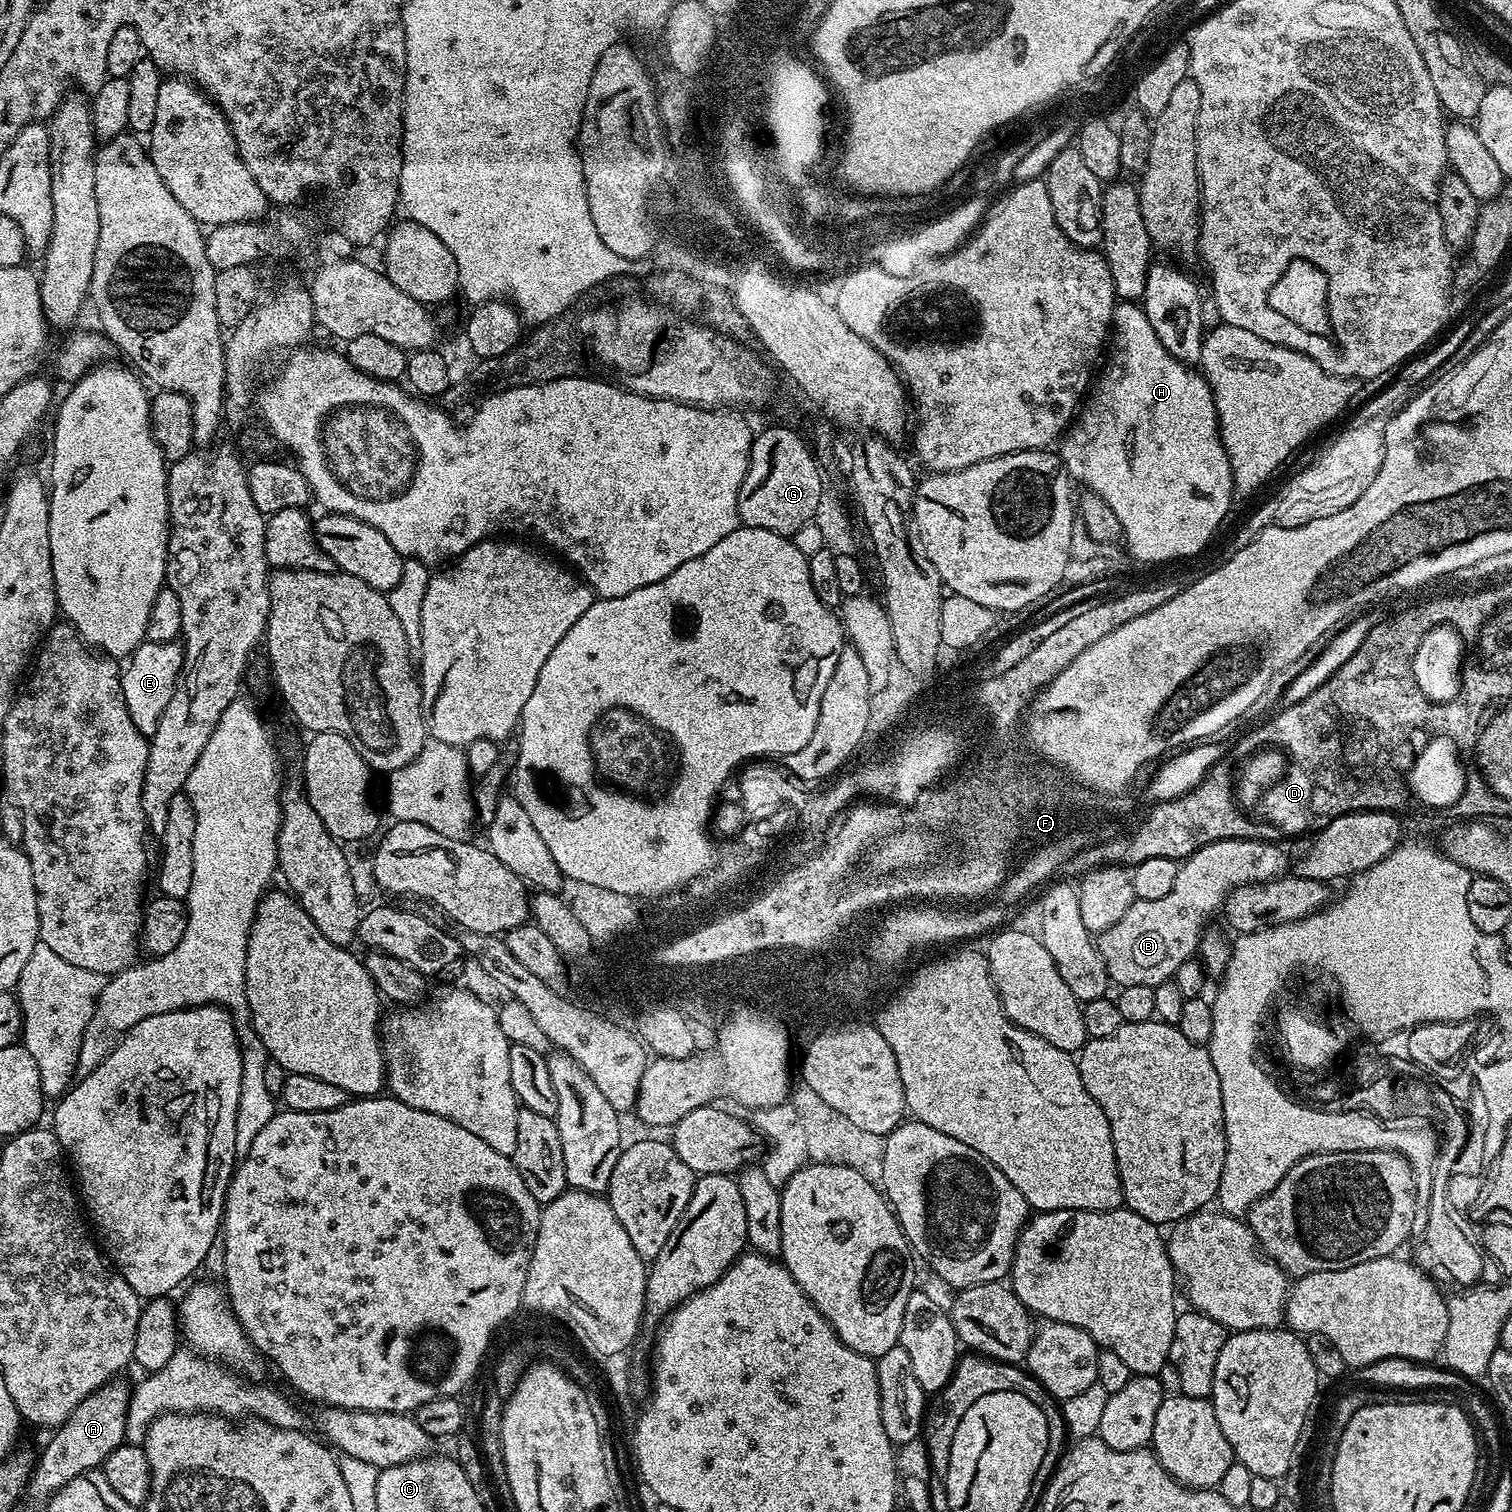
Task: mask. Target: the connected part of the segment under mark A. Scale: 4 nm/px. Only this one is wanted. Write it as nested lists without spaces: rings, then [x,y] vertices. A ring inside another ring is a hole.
[[[123,1379],[109,1380],[94,1394],[78,1402],[76,1409],[66,1418],[66,1422],[51,1433],[48,1445],[40,1452],[40,1460],[35,1461],[32,1477],[28,1479],[27,1499],[43,1502],[49,1496],[66,1486],[70,1478],[78,1474],[97,1471],[115,1448],[125,1443],[126,1416],[132,1398],[132,1388],[123,1384]]]

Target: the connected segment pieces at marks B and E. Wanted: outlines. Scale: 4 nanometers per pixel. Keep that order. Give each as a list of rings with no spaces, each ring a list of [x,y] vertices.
[[[1271,839],[1263,840],[1223,840],[1210,846],[1202,846],[1193,856],[1180,864],[1178,878],[1174,878],[1174,890],[1166,894],[1166,898],[1153,900],[1137,900],[1132,903],[1130,910],[1110,930],[1099,933],[1098,947],[1106,962],[1109,981],[1113,985],[1150,986],[1167,984],[1172,976],[1188,959],[1197,955],[1202,937],[1205,935],[1204,920],[1219,913],[1224,907],[1224,901],[1233,888],[1241,884],[1261,884],[1263,880],[1274,880],[1289,871],[1290,861],[1283,847],[1278,843],[1271,844]]]
[[[145,642],[136,647],[135,652],[127,657],[120,674],[120,689],[122,698],[126,702],[126,710],[134,722],[134,726],[146,738],[151,738],[156,733],[162,710],[170,706],[170,698],[174,698],[176,683],[180,681],[180,674],[184,671],[184,650],[179,643],[154,644]]]

